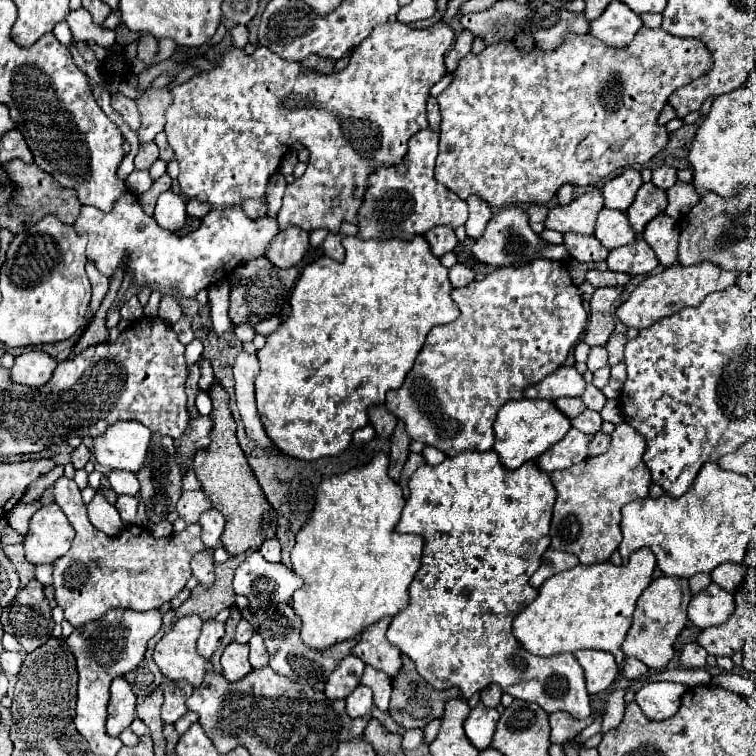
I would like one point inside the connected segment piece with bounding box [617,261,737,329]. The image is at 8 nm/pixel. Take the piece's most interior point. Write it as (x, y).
(658, 296)

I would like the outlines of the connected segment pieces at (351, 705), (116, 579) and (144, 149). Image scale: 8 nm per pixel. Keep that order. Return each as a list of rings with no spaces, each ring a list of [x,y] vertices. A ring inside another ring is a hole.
[[[357,685],[353,689],[353,693],[345,699],[347,703],[347,713],[349,717],[367,717],[371,707],[373,707],[373,697],[371,697],[371,689],[365,685]]]
[[[61,477],[53,487],[53,501],[67,515],[75,529],[75,539],[67,555],[53,563],[53,587],[59,607],[65,611],[65,619],[73,627],[81,627],[99,619],[107,609],[133,609],[147,611],[157,609],[165,601],[171,601],[191,577],[189,561],[195,553],[203,551],[201,527],[197,523],[187,525],[181,533],[155,539],[145,527],[131,525],[119,535],[105,535],[93,529],[87,519],[81,491],[73,479]]]
[[[153,141],[141,143],[139,151],[135,155],[135,169],[149,169],[159,159],[159,149]]]

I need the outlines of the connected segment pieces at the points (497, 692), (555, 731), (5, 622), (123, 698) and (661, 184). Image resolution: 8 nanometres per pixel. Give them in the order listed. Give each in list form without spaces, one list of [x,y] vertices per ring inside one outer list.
[[[487,685],[481,693],[481,701],[489,707],[497,707],[499,705],[499,699],[501,699],[501,687],[499,685]]]
[[[557,711],[549,715],[549,723],[551,723],[551,743],[565,743],[567,739],[575,737],[581,729],[585,729],[587,725],[593,723],[593,717],[587,717],[585,721],[573,721],[569,713]]]
[[[31,579],[15,595],[15,599],[3,607],[1,625],[5,633],[11,633],[23,647],[31,649],[41,647],[51,637],[55,623],[43,593],[43,585],[37,579]]]
[[[117,677],[111,683],[111,699],[107,713],[109,715],[105,729],[113,737],[117,737],[123,729],[127,729],[135,719],[135,693],[123,677]]]
[[[659,167],[653,171],[653,179],[651,183],[663,191],[667,191],[669,187],[673,187],[677,183],[677,171],[673,167]]]

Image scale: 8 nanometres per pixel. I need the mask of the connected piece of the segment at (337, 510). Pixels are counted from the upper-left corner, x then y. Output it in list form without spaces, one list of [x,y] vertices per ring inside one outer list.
[[[373,453],[369,463],[323,479],[317,489],[313,517],[295,535],[291,567],[305,579],[305,587],[293,593],[293,609],[303,621],[301,637],[313,649],[327,649],[345,639],[359,637],[365,627],[381,617],[395,617],[409,603],[409,583],[421,567],[423,539],[395,531],[405,497],[401,487],[387,475],[387,465],[389,457],[385,453]]]

